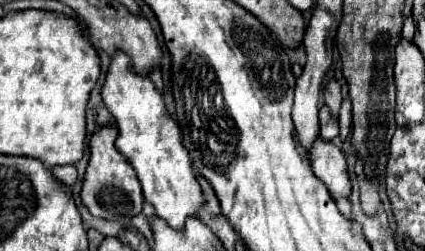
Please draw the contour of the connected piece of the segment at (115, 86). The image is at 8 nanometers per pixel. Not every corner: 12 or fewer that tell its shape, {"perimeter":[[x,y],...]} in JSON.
{"perimeter":[[122,51],[100,95],[144,199],[182,229],[204,199],[182,133]]}

